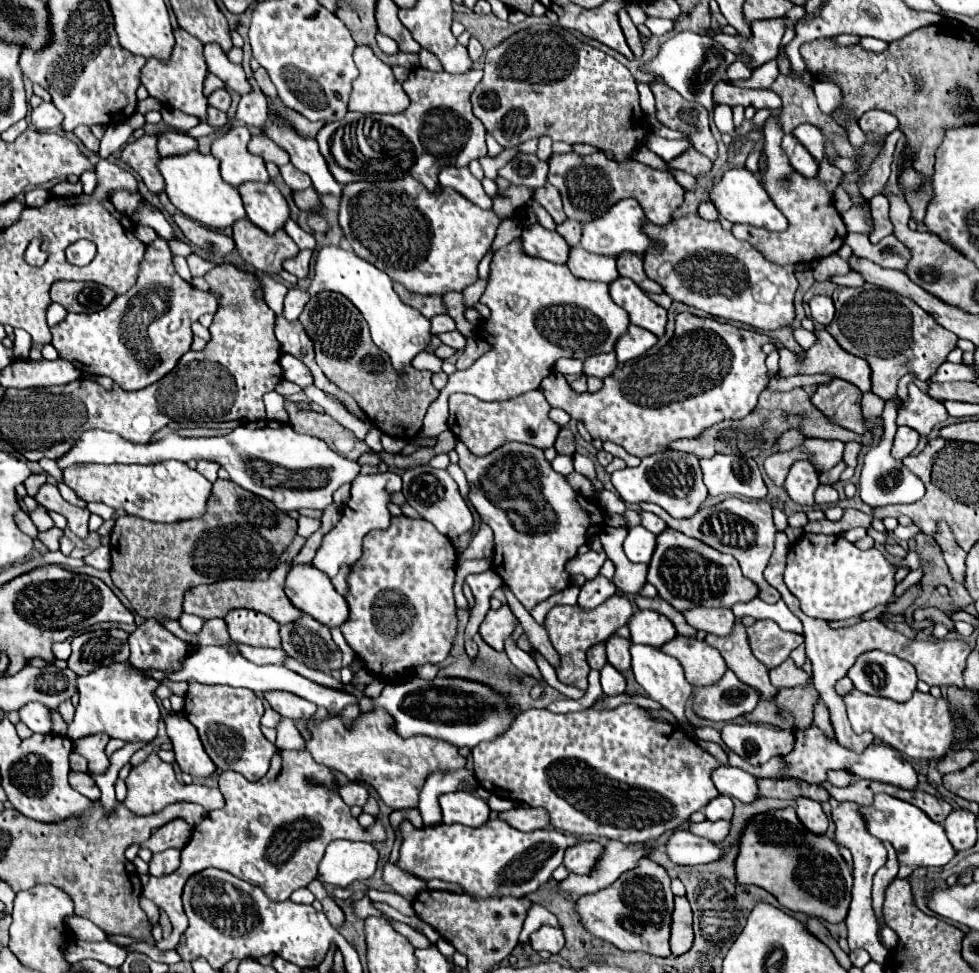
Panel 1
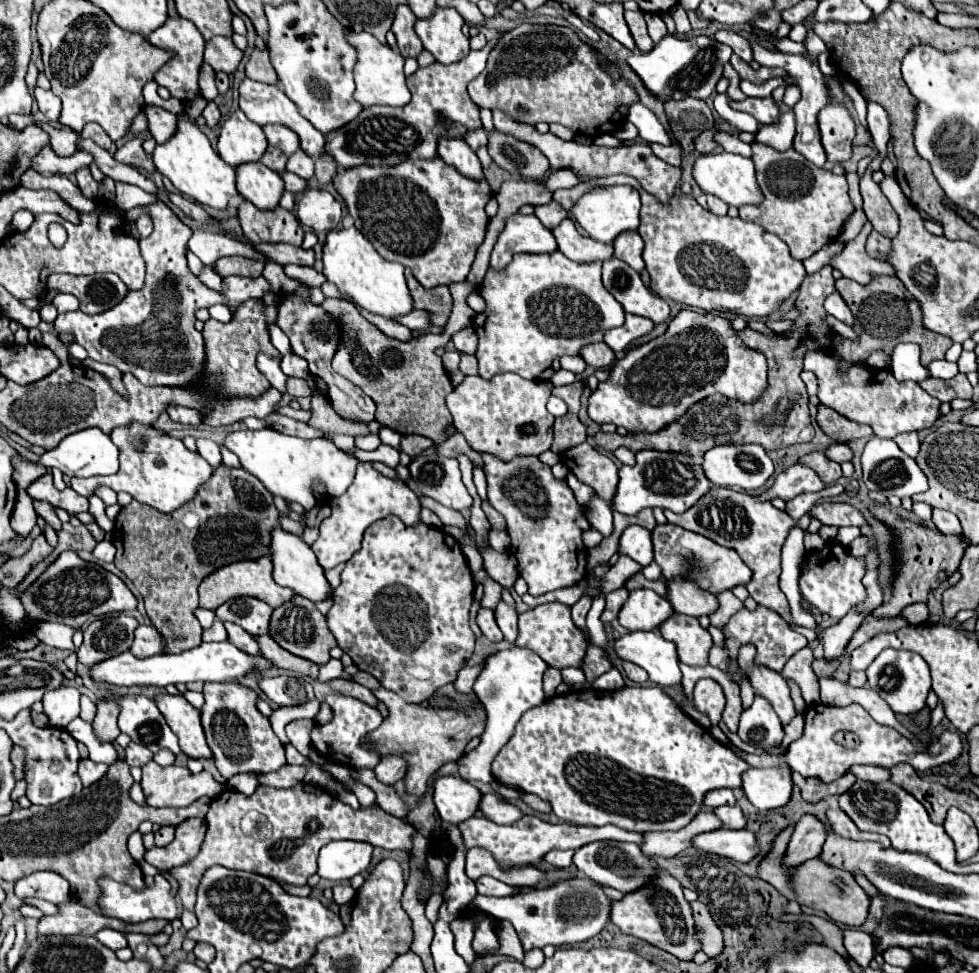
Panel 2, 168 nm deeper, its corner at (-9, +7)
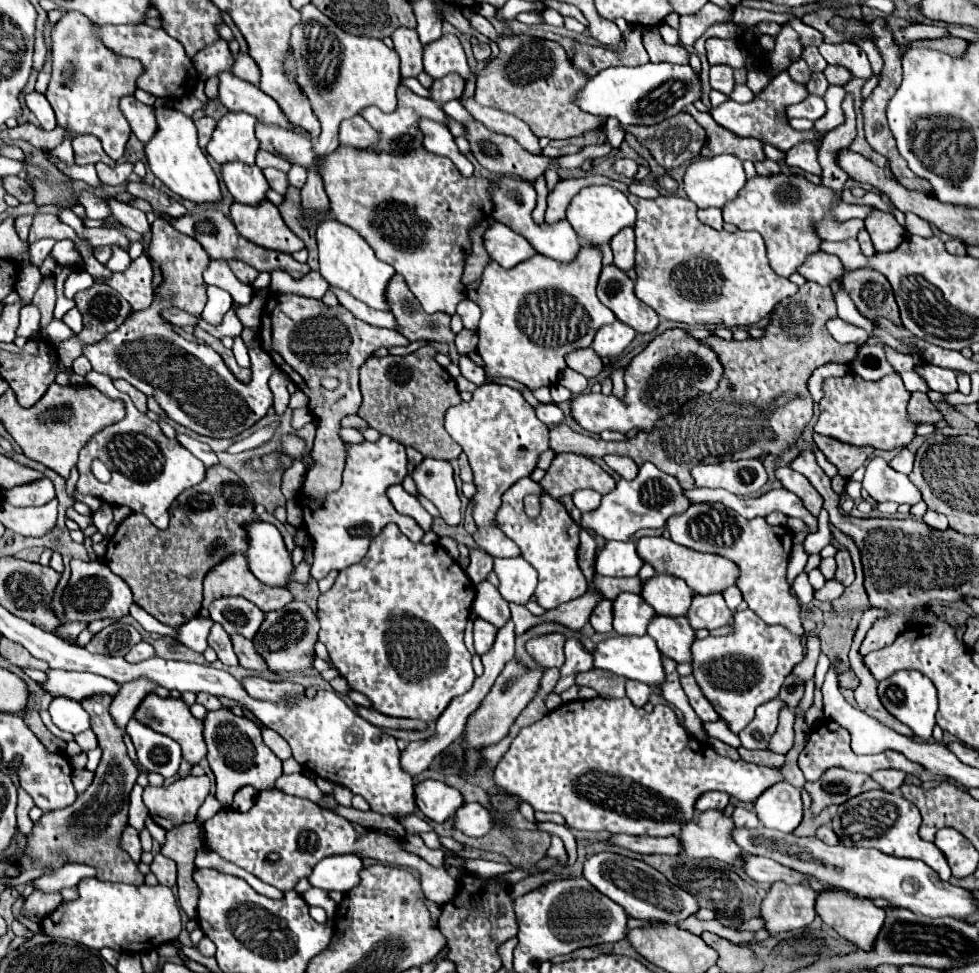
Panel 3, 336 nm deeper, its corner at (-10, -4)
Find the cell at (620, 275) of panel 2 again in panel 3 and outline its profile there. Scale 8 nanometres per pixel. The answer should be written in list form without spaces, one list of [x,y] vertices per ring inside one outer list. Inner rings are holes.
[[[615,264],[603,266],[597,296],[609,310],[613,310],[617,320],[629,324],[637,332],[653,332],[659,326],[659,316],[635,296],[633,286],[633,280],[623,270],[615,268]]]

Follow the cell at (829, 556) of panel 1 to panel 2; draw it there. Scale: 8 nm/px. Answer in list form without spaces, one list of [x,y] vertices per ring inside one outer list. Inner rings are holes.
[[[826,543],[822,551],[814,551],[806,555],[808,571],[800,577],[800,593],[808,603],[820,609],[820,613],[828,613],[830,619],[842,619],[854,605],[864,601],[864,561],[862,557],[850,557],[848,551],[838,543]]]

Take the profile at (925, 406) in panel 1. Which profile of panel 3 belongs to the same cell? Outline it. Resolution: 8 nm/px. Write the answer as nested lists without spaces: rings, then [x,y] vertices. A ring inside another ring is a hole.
[[[847,372],[841,378],[825,378],[823,400],[819,402],[819,420],[815,424],[815,432],[855,446],[869,444],[881,450],[903,448],[913,442],[915,430],[919,426],[919,422],[909,420],[907,412],[909,398],[911,394],[903,386],[903,380],[897,372],[877,382],[863,380],[859,374],[853,372]]]

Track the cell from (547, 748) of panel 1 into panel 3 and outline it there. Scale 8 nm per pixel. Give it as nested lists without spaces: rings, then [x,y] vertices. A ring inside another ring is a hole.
[[[591,698],[565,702],[539,722],[525,726],[497,764],[493,780],[495,788],[523,798],[533,810],[559,812],[565,818],[565,826],[571,830],[677,836],[683,826],[691,822],[695,802],[701,794],[721,790],[739,802],[753,802],[765,788],[781,782],[783,776],[775,768],[749,764],[745,760],[733,762],[731,758],[715,754],[711,744],[701,744],[695,736],[685,732],[677,714],[665,704],[657,704],[653,712],[645,712],[629,698]]]

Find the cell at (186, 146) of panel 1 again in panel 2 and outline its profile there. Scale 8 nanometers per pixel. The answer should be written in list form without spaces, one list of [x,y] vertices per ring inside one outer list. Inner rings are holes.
[[[144,105],[144,113],[148,119],[148,131],[156,139],[156,143],[164,143],[174,135],[174,131],[176,131],[174,113],[168,113],[162,107],[154,107],[154,105]]]

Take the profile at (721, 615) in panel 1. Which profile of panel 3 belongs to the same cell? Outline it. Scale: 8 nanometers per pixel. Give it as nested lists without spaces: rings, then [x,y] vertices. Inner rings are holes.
[[[657,574],[651,580],[643,582],[641,592],[641,596],[655,608],[655,612],[667,618],[687,616],[693,602],[693,594],[695,592],[687,588],[687,582],[667,574]]]

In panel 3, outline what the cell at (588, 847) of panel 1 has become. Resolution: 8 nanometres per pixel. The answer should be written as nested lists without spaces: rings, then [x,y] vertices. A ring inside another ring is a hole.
[[[599,852],[591,856],[583,866],[583,878],[589,880],[601,894],[615,900],[623,910],[639,920],[647,922],[679,922],[689,918],[697,912],[697,900],[681,890],[679,886],[671,884],[661,872],[651,868],[645,862],[615,854],[615,852]]]

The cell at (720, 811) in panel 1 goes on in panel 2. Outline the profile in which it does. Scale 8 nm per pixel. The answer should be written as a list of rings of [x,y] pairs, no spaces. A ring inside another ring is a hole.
[[[714,789],[714,791],[706,793],[706,797],[704,797],[704,805],[710,809],[722,807],[722,805],[734,805],[734,803],[736,803],[736,797],[734,797],[732,789]]]

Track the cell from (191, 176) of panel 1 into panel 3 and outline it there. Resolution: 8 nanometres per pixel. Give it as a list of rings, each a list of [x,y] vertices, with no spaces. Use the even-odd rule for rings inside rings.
[[[157,108],[157,124],[159,132],[151,138],[151,144],[145,146],[147,152],[147,164],[151,172],[175,194],[179,194],[185,200],[191,200],[195,204],[215,204],[221,200],[221,188],[219,178],[213,172],[207,156],[199,148],[197,142],[197,128],[191,118],[183,116],[181,112],[175,112],[173,108]]]

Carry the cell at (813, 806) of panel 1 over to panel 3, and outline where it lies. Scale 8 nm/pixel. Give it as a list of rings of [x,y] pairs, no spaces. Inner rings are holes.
[[[775,882],[761,904],[761,916],[767,920],[767,930],[775,936],[811,924],[815,918],[815,896],[815,890],[805,882]]]

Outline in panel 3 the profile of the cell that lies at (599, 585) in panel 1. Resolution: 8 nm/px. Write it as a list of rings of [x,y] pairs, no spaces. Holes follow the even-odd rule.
[[[571,636],[565,642],[565,664],[561,668],[561,680],[557,682],[555,692],[561,694],[561,692],[569,690],[575,684],[575,676],[579,672],[585,672],[591,668],[593,668],[593,654],[589,650],[585,650],[579,636]]]

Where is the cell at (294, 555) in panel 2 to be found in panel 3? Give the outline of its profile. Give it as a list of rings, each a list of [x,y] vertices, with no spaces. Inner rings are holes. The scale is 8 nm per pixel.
[[[261,520],[247,524],[247,532],[251,536],[251,548],[247,550],[251,572],[267,586],[287,588],[295,566],[281,532]]]

